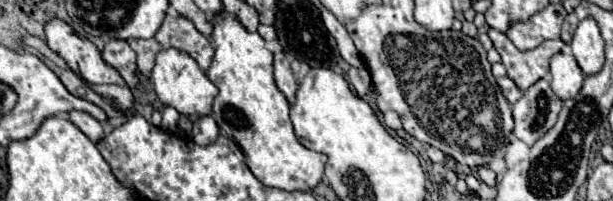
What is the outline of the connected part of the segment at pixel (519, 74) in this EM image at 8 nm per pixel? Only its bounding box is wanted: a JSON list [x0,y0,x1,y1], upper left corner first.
[489,29,563,91]

